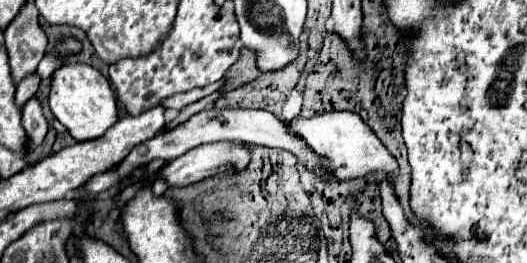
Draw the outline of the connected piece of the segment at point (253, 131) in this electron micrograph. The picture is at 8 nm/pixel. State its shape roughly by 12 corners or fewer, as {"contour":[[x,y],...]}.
{"contour":[[203,109],[139,143],[89,179],[97,195],[153,159],[175,159],[213,141],[281,147],[323,179],[333,175],[269,111]]}

